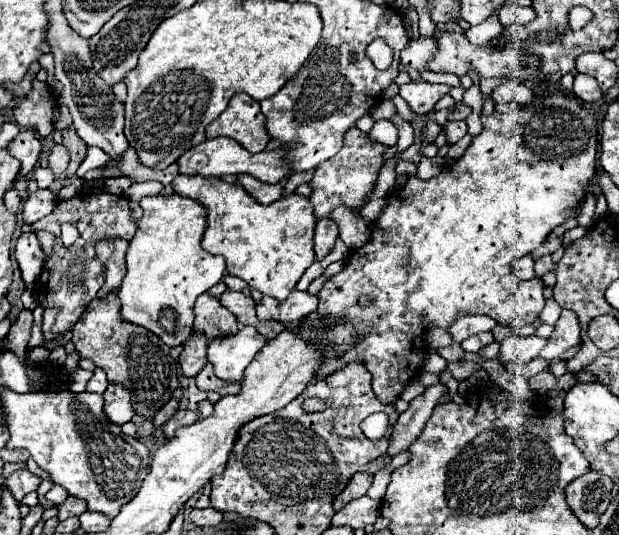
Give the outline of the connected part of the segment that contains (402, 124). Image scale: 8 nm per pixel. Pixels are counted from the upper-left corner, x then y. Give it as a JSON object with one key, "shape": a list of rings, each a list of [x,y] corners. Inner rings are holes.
{"shape":[[[395,112],[393,116],[391,116],[391,122],[397,126],[397,130],[399,130],[399,140],[397,140],[397,152],[401,152],[401,150],[407,150],[411,144],[413,144],[413,128],[411,128],[411,124],[409,122],[405,122],[401,116],[399,116],[399,112]]]}

